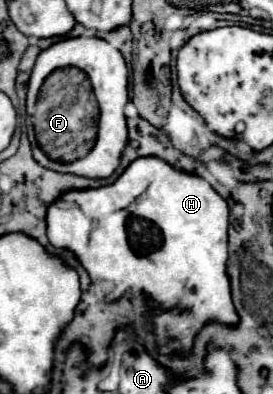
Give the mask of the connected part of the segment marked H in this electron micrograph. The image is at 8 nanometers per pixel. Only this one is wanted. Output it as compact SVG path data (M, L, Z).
M150 156L150 158L136 158L118 176L118 180L114 184L110 184L110 186L84 188L84 190L68 190L68 192L64 192L56 202L52 202L48 206L46 222L48 222L48 240L50 240L50 244L56 246L56 248L72 250L78 256L78 260L82 262L82 266L90 274L92 286L94 286L96 296L100 300L112 302L112 300L120 298L124 294L124 290L128 290L128 288L140 288L140 290L148 292L150 296L154 296L166 308L166 314L154 318L156 332L158 332L158 344L160 342L176 342L182 348L182 352L188 354L190 348L192 348L192 336L206 322L210 322L210 320L218 320L218 322L224 322L224 324L236 324L238 322L238 316L234 312L232 298L230 298L230 282L226 282L228 280L228 276L226 276L226 258L228 258L228 234L226 234L228 232L228 204L226 204L226 200L204 178L200 178L196 174L182 172L182 170L174 170L162 158L154 158L154 156Z

